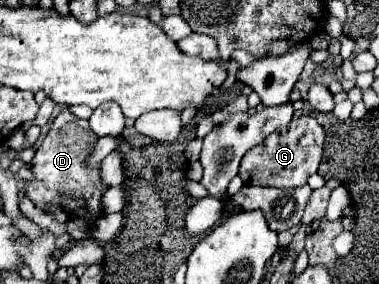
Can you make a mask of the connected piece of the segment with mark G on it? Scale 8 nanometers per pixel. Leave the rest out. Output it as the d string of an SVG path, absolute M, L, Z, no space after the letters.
M311 116L293 118L287 128L279 128L273 134L269 134L263 144L251 148L239 168L239 178L243 184L255 184L255 186L275 186L275 188L297 188L307 182L311 174L317 172L317 166L323 158L323 144L325 144L325 132Z

